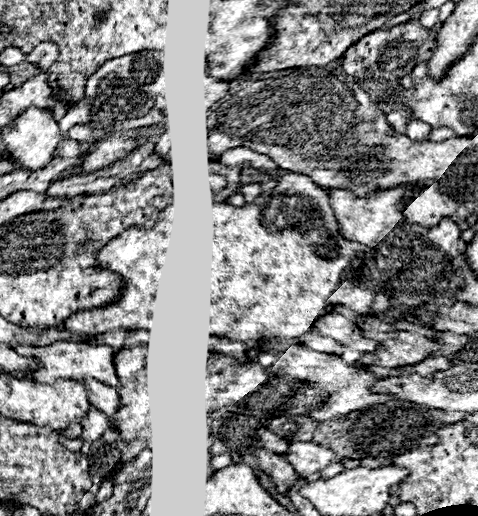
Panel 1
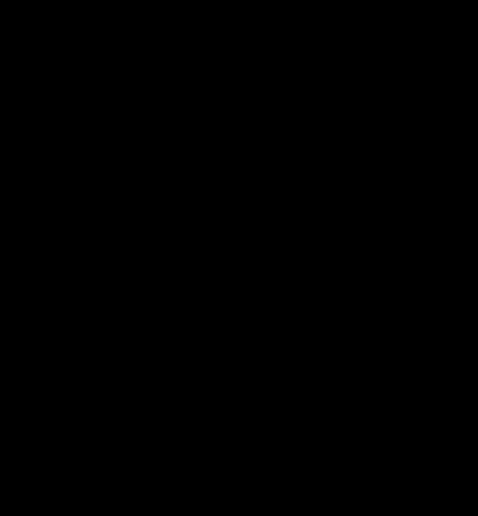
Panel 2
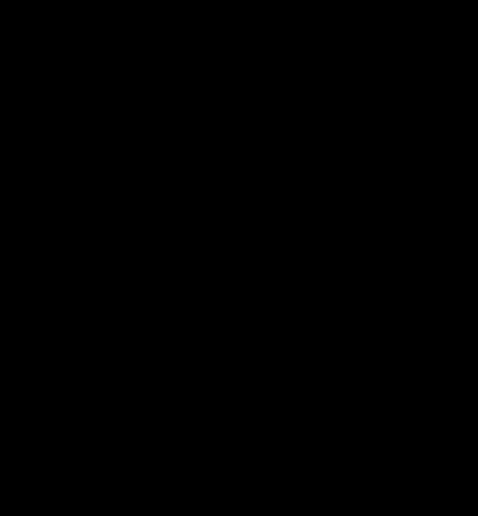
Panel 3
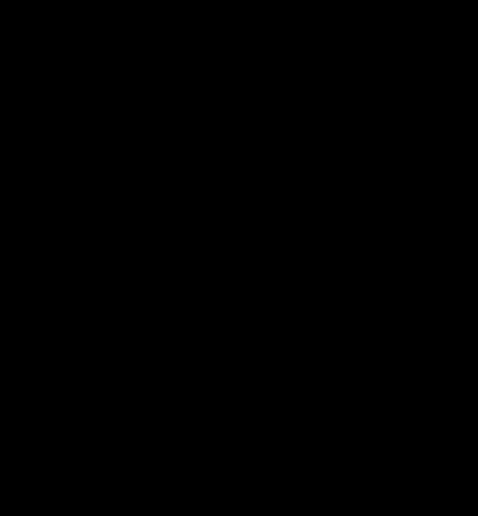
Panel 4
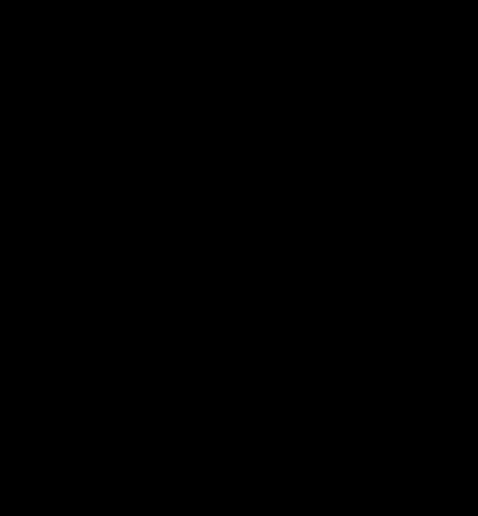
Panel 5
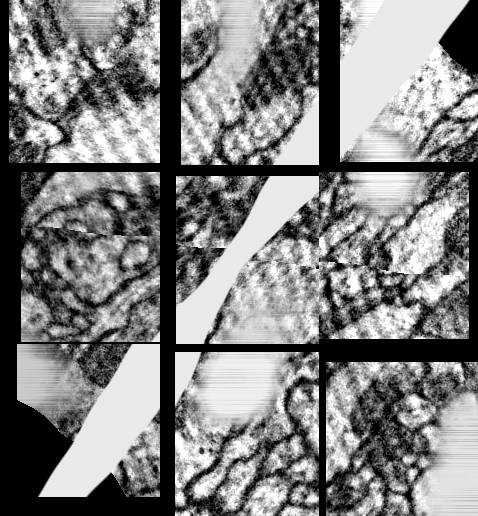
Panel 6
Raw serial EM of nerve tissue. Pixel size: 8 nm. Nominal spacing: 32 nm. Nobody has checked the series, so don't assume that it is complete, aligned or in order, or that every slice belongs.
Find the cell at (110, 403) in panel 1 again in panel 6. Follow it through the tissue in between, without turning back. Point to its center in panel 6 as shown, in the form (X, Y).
(280, 457)

